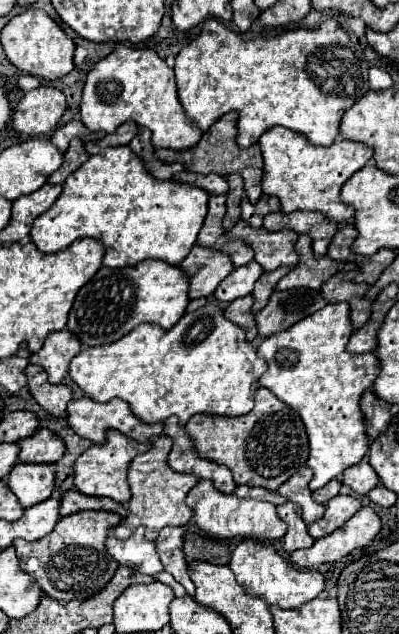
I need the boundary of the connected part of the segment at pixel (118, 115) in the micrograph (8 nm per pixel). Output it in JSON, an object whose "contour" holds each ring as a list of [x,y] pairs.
{"contour":[[[119,45],[89,71],[81,99],[81,121],[89,131],[105,133],[125,121],[135,121],[153,133],[155,149],[185,151],[201,139],[201,131],[185,117],[177,99],[173,69],[153,49],[133,49],[129,45]]]}

